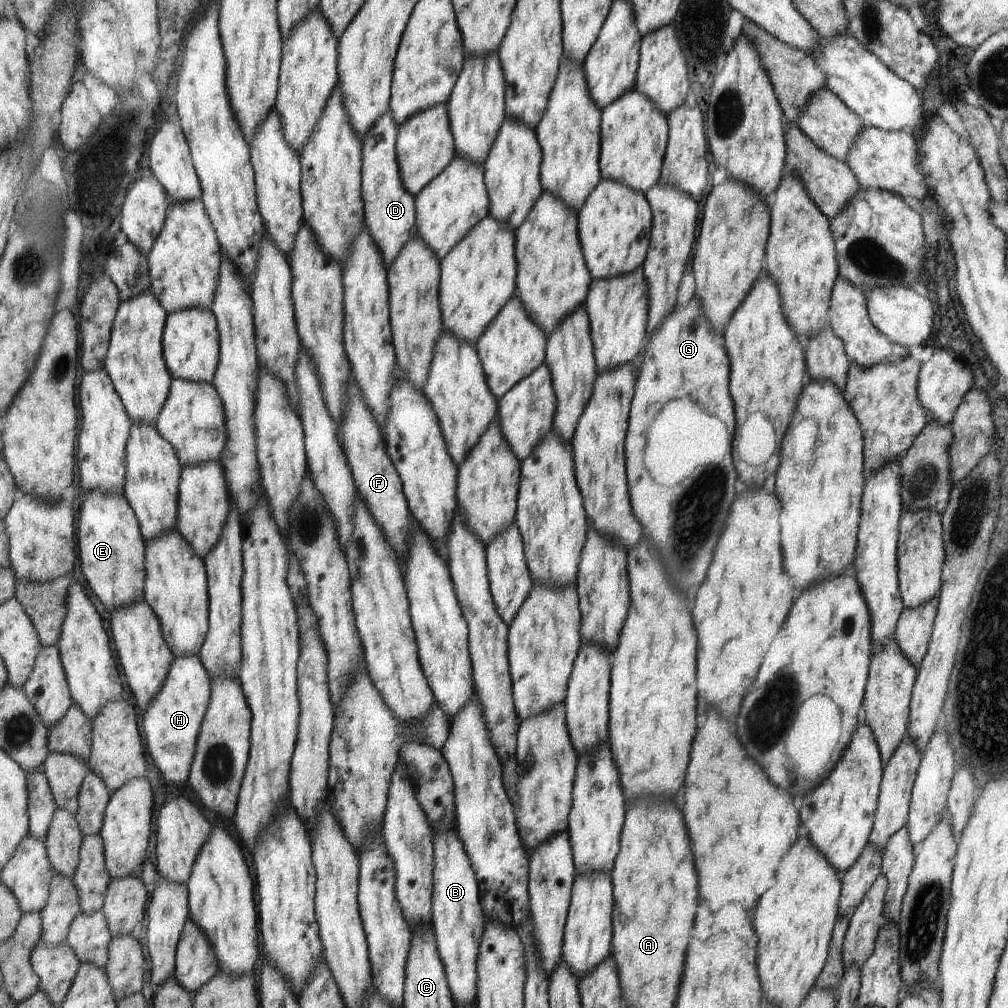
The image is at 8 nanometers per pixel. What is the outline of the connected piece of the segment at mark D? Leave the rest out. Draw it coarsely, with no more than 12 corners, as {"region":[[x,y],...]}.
{"region":[[389,110],[362,142],[366,226],[388,272],[412,239],[416,198]]}

